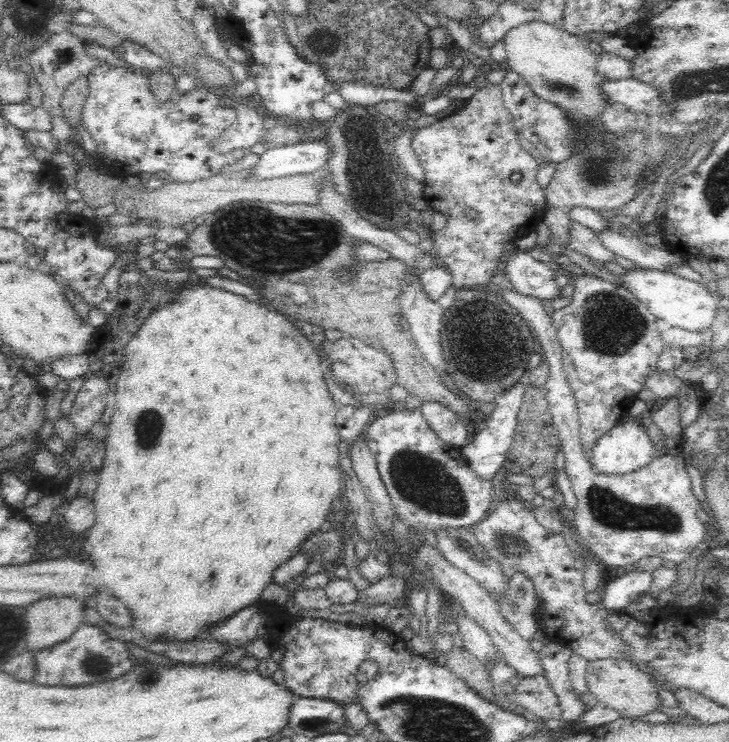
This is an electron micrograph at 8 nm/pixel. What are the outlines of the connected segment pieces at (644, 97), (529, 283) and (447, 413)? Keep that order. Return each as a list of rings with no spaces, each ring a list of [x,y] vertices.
[[[636,78],[602,81],[601,92],[610,105],[624,106],[632,111],[646,113],[648,116],[664,113],[670,117],[671,110],[659,97],[661,94],[653,86]]]
[[[515,249],[506,253],[502,271],[520,295],[551,303],[560,298],[561,288],[555,282],[557,276],[546,263],[534,260],[529,251]]]
[[[424,402],[421,412],[440,440],[458,449],[466,445],[470,434],[466,431],[466,423],[458,419],[454,412],[438,402]]]

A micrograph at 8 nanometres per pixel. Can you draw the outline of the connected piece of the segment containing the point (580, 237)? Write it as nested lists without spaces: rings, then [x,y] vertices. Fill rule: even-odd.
[[[572,221],[569,232],[571,232],[569,234],[569,244],[576,252],[586,254],[592,261],[597,261],[600,264],[616,262],[615,254],[602,244],[602,241],[598,239],[593,230],[583,227],[576,221]]]

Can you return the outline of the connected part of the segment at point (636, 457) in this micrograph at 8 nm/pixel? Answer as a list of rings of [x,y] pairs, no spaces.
[[[644,418],[631,419],[626,423],[614,425],[608,432],[598,438],[590,454],[589,463],[592,471],[606,475],[626,474],[650,464],[656,456],[653,441],[646,433]]]

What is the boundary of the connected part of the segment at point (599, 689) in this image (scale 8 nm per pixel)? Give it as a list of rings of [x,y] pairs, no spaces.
[[[608,657],[588,661],[585,680],[589,692],[596,696],[597,702],[617,710],[620,717],[636,718],[656,712],[660,708],[656,684],[651,677],[624,658]]]

